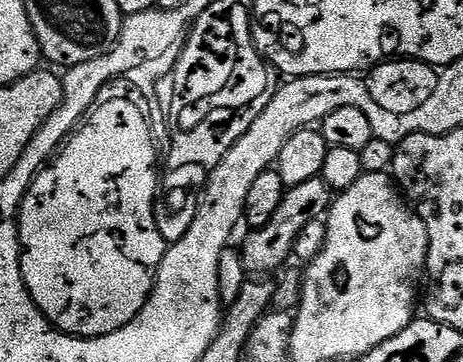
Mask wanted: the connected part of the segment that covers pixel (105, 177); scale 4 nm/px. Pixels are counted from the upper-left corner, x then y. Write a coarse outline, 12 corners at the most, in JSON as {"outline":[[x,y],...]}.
{"outline":[[143,117],[80,123],[19,208],[21,274],[84,338],[169,247]]}

